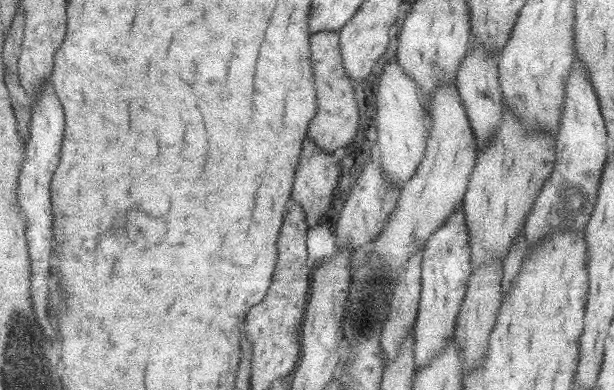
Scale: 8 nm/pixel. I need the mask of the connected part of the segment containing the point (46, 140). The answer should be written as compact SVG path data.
M52 79L42 84L36 102L34 100L30 133L30 141L26 144L24 167L21 176L19 176L18 194L22 209L28 218L28 240L30 242L32 271L34 272L34 303L38 312L38 319L47 336L51 336L51 340L59 340L61 334L51 324L52 320L49 320L49 308L52 307L49 284L51 284L51 276L53 276L49 262L51 262L51 256L53 256L53 240L55 240L55 234L51 232L55 222L52 182L62 159L61 150L63 140L65 140L65 110L63 110L61 99L57 96Z

